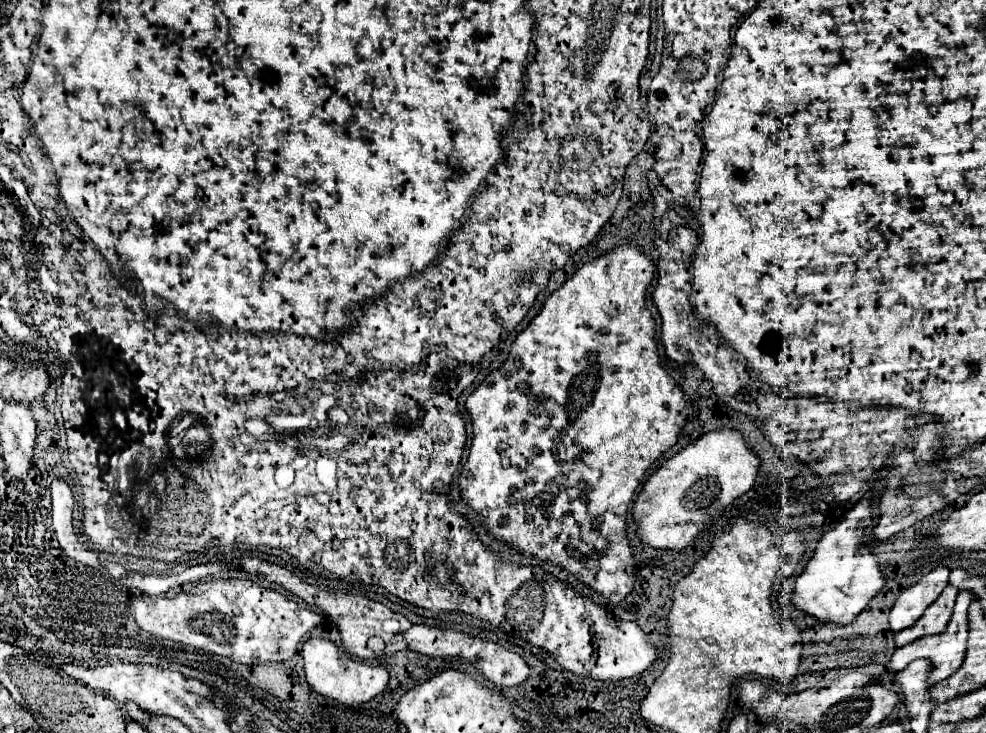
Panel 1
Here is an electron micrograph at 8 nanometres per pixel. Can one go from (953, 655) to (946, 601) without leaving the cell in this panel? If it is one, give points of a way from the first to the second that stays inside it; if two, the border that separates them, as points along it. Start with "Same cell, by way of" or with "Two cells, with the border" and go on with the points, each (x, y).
Two cells, with the border (896, 647), (901, 647), (909, 642), (918, 640), (921, 636), (943, 632), (953, 615), (958, 591)

